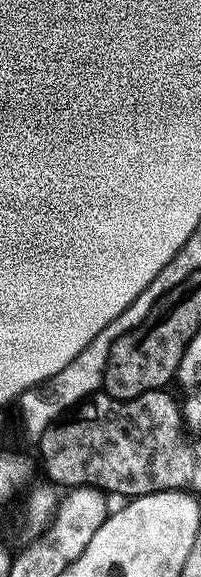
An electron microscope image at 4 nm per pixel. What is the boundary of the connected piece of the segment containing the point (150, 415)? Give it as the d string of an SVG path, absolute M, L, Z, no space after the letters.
M166 389L149 390L139 397L130 399L116 399L107 395L104 391L91 395L80 407L82 416L61 420L54 423L38 437L40 443L40 455L47 475L64 489L92 486L107 494L122 497L126 491L130 491L130 475L122 475L124 471L132 469L132 491L148 489L148 477L144 475L146 469L160 445L170 445L176 437L176 425L183 419L179 400L176 401Z

